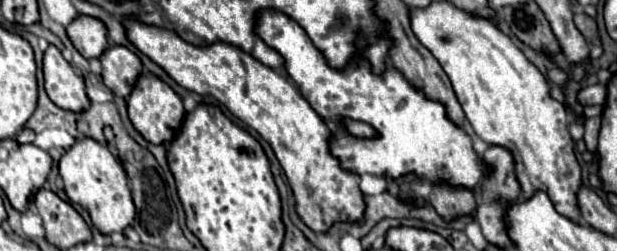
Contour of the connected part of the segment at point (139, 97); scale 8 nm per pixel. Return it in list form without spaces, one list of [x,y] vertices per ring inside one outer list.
[[[141,74],[127,98],[127,108],[129,108],[129,120],[135,126],[135,130],[149,142],[153,144],[163,144],[173,138],[173,134],[179,130],[185,110],[181,98],[173,92],[169,84],[159,80],[155,74]]]

